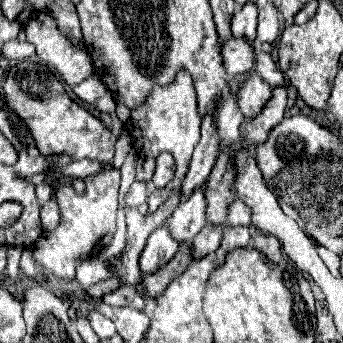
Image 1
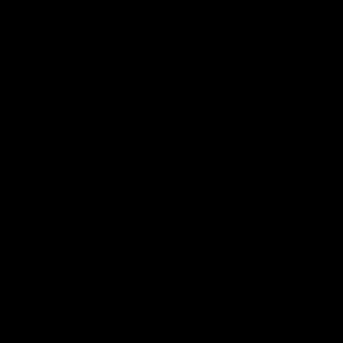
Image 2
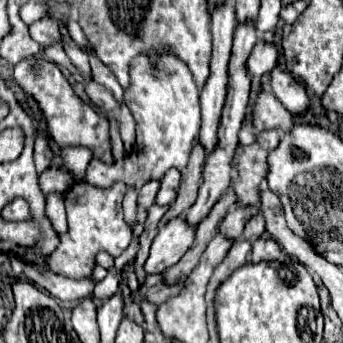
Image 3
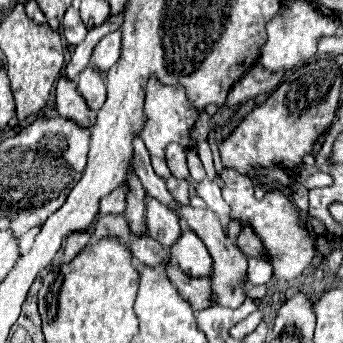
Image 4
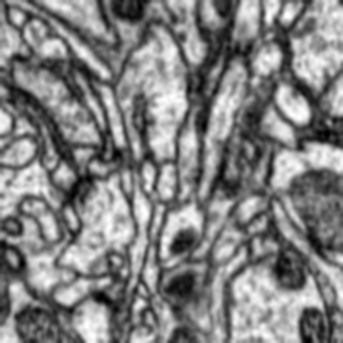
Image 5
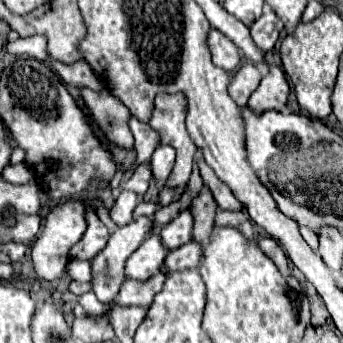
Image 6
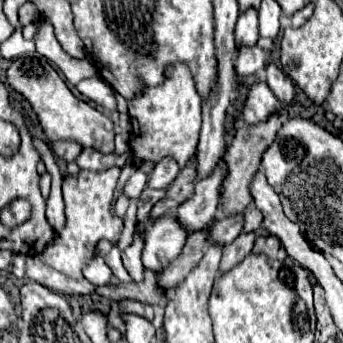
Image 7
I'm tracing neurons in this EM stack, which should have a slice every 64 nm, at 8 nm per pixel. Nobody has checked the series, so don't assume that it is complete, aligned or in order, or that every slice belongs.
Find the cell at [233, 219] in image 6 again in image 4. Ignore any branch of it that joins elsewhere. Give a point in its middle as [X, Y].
[115, 226]

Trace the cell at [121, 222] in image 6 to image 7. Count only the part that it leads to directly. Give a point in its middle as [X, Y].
[134, 186]

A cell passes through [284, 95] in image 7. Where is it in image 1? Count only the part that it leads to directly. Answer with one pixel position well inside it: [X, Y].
[265, 67]

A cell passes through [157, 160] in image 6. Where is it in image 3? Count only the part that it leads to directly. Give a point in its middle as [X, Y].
[169, 189]

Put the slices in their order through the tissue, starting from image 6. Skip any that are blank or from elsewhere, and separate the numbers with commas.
6, 4, 1, 7, 3, 5

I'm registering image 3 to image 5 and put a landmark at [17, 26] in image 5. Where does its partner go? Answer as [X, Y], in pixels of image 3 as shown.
[27, 22]

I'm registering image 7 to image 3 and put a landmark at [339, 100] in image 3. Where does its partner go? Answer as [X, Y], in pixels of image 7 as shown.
[338, 103]

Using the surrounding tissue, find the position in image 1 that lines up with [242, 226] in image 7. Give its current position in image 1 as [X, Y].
[234, 228]

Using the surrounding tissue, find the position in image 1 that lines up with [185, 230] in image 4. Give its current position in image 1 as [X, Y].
[159, 233]

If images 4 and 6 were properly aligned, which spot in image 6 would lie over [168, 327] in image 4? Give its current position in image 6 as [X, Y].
[173, 320]

